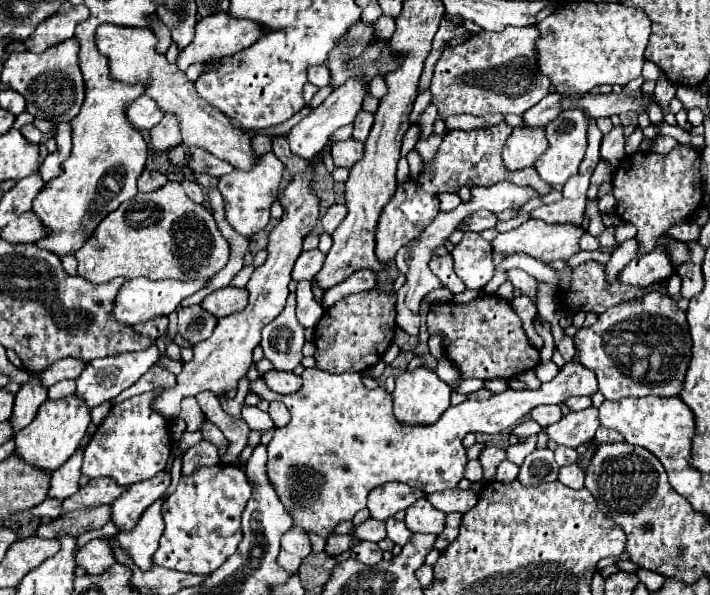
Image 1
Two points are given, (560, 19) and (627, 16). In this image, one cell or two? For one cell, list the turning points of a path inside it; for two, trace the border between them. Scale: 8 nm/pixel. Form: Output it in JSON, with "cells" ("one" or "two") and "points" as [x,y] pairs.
{"cells":"one","points":[[567,28],[579,31],[587,21]]}

